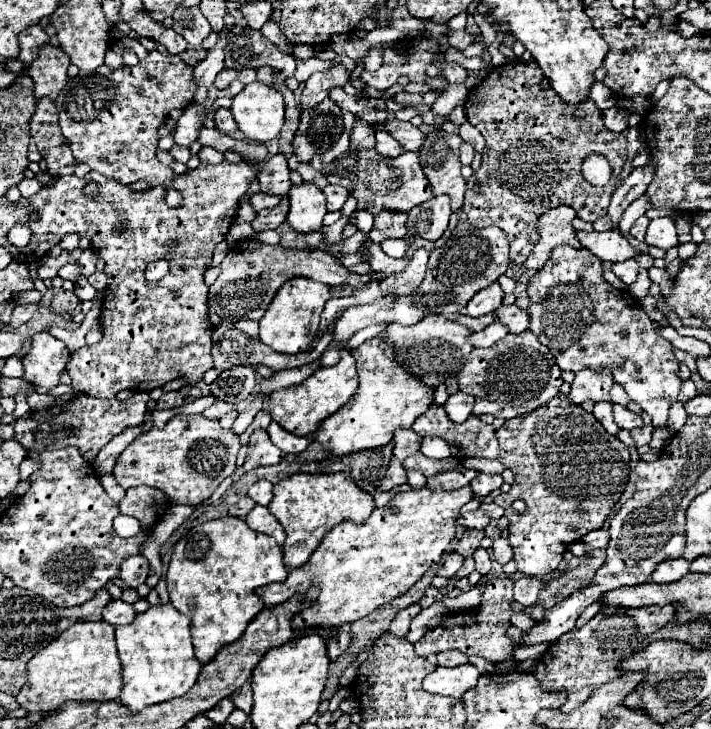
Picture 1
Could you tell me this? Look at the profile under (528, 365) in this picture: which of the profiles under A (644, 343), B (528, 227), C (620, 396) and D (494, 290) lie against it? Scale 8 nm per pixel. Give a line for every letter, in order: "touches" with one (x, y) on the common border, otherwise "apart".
A: touches (547, 347)
B: apart
C: apart
D: apart

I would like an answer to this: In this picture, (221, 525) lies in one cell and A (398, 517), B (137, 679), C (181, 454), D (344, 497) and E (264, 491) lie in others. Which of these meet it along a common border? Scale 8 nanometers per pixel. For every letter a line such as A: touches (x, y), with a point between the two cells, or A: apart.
A: touches (269, 584)
B: touches (189, 630)
C: apart
D: touches (282, 559)
E: apart

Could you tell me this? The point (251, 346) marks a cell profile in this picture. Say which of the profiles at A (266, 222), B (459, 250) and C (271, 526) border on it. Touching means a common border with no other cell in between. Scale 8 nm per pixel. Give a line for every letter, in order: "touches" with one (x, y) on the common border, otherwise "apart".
A: apart
B: touches (334, 328)
C: apart

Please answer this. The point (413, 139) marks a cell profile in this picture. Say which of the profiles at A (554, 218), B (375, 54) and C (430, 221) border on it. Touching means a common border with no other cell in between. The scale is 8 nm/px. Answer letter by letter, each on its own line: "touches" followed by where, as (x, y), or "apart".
A: apart
B: apart
C: apart

